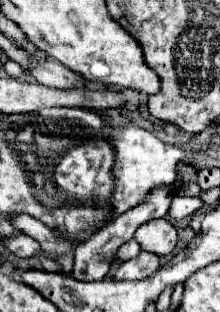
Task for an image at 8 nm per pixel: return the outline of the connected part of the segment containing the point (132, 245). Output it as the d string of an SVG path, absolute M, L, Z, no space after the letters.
M129 240L129 242L125 242L125 244L121 244L117 248L117 252L115 252L115 256L113 256L111 262L125 262L125 260L137 256L139 252L141 252L141 246L135 240Z

